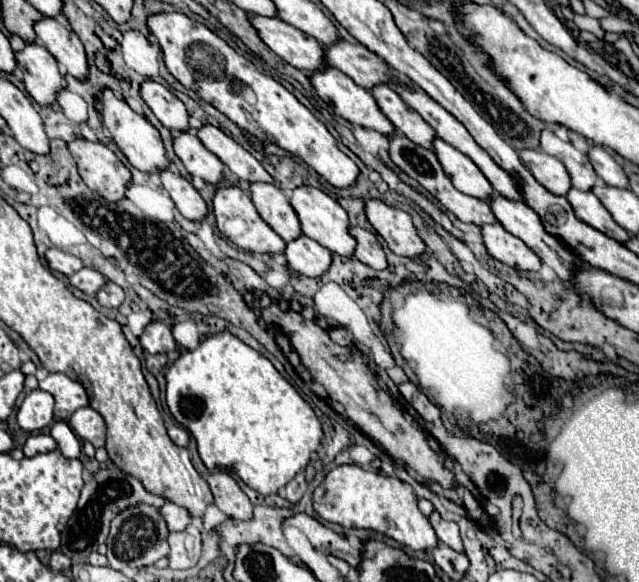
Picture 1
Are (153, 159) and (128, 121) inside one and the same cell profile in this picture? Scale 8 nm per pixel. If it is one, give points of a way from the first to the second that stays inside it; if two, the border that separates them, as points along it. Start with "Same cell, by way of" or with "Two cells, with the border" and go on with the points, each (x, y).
Same cell, by way of (138, 140)

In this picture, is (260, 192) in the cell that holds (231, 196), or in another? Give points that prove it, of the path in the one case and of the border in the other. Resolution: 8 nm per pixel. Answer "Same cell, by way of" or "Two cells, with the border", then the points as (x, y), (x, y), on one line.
Two cells, with the border (250, 193), (251, 201), (253, 201), (253, 205), (255, 205), (255, 209), (261, 216), (261, 219), (286, 242)

